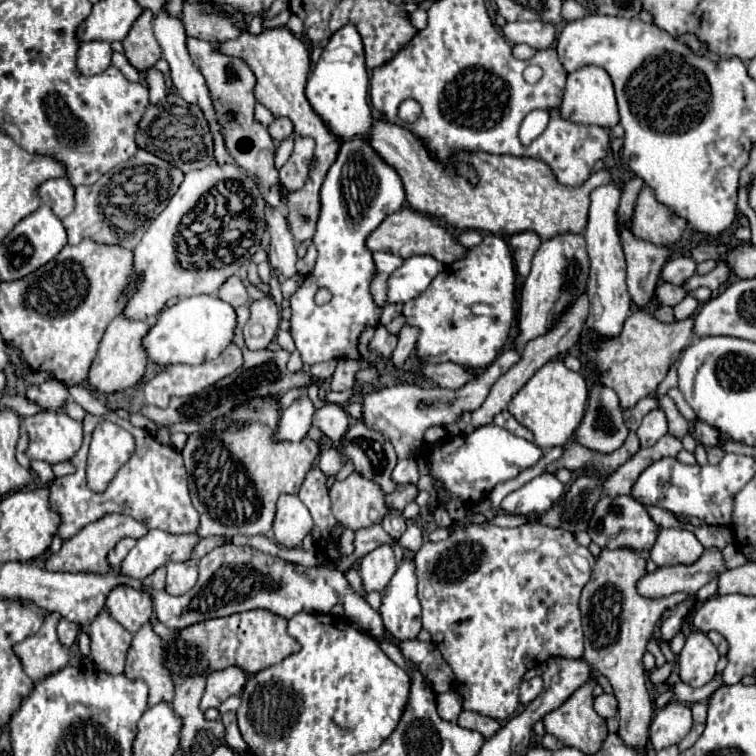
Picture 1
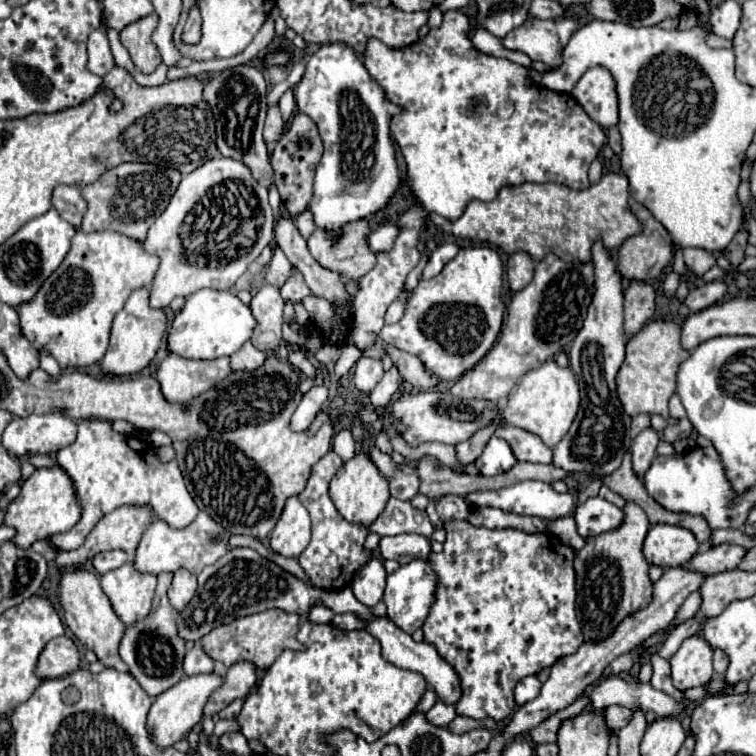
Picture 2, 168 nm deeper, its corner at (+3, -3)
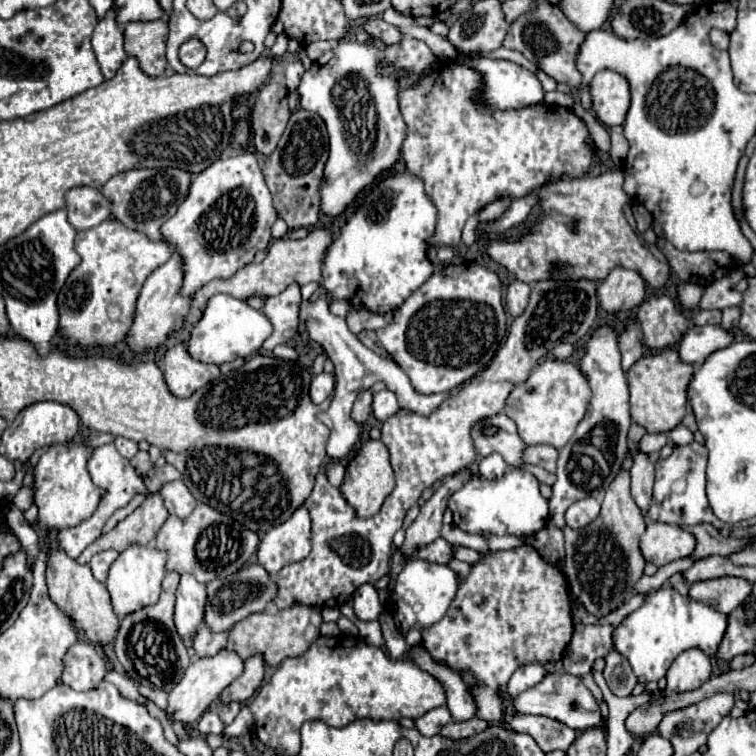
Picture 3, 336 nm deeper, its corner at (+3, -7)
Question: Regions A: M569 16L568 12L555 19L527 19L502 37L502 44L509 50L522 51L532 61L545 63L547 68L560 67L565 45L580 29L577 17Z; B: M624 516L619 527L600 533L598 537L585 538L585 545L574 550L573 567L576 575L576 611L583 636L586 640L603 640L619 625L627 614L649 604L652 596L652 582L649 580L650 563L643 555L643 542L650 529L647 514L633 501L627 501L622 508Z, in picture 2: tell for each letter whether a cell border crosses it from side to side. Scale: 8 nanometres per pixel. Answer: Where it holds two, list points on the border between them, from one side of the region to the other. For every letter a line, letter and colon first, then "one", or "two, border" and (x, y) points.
A: one
B: one

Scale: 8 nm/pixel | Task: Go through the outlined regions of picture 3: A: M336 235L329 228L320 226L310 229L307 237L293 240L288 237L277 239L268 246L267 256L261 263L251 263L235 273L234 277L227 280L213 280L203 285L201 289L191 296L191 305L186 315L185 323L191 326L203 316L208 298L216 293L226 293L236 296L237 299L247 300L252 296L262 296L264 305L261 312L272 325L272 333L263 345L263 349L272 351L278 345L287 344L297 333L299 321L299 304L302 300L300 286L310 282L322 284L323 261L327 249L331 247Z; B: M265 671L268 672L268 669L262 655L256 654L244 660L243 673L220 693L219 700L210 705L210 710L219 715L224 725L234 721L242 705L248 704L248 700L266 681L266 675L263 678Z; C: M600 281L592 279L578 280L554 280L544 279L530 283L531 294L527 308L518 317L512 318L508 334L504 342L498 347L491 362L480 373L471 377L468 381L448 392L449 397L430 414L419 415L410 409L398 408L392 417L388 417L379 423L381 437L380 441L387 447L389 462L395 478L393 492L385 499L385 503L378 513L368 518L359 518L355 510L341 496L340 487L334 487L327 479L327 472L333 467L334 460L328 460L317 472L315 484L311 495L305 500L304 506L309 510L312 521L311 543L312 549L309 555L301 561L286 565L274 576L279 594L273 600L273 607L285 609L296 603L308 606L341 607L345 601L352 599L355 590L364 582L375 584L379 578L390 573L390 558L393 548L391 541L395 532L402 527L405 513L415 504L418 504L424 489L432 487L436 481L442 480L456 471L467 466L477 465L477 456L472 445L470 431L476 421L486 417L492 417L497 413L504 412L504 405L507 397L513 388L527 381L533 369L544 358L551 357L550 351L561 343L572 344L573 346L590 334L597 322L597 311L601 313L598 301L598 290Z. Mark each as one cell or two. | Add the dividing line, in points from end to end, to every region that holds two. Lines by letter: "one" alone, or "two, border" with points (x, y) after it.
A: two, border (299, 286), (296, 283), (291, 283), (280, 292), (263, 297)
B: two, border (219, 700), (218, 703), (220, 705), (234, 700), (241, 706)
C: one

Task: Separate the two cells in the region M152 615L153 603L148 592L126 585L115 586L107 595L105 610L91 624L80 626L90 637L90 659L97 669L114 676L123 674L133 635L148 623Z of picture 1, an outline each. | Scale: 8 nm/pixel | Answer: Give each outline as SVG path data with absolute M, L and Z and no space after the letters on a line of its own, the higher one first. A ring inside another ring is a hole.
M126 585L115 586L107 595L105 609L120 626L133 635L145 626L153 615L150 594Z
M105 609L94 622L81 625L90 637L90 659L97 669L118 676L126 667L127 651L133 640L133 634L120 626Z

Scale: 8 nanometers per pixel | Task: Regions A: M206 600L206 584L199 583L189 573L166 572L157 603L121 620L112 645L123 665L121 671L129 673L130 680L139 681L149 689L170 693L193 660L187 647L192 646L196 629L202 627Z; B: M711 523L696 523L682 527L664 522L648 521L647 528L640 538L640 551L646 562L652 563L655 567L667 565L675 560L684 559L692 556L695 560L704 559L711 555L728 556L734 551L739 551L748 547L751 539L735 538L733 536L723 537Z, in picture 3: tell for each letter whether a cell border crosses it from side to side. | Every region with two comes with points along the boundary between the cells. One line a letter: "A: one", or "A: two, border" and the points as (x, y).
A: two, border (180, 574), (174, 592), (173, 624), (186, 647)
B: two, border (685, 527), (695, 540), (692, 555)

